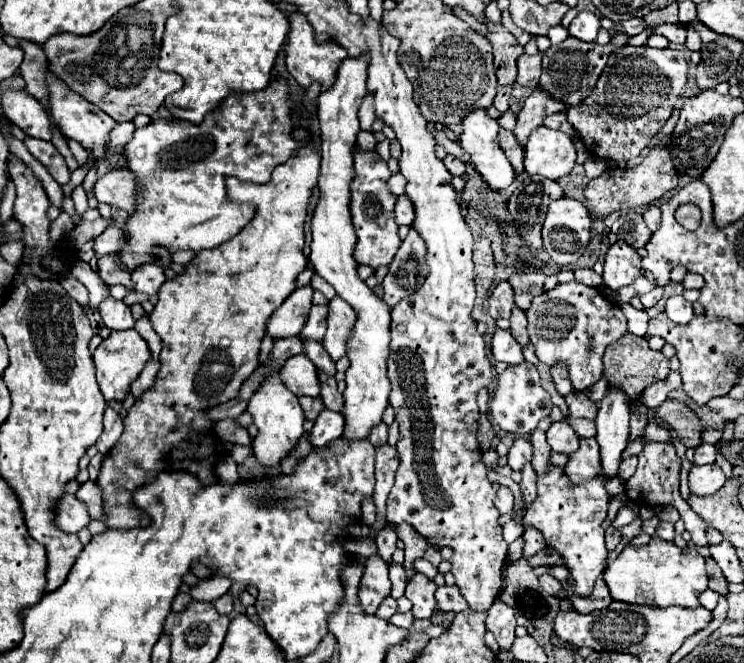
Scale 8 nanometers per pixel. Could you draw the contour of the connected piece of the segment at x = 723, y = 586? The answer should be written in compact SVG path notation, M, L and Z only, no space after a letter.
M712 558L706 560L706 572L708 572L708 578L710 578L710 584L708 584L710 590L718 592L720 596L726 596L728 594L728 582L726 582L722 570L718 568L718 564Z

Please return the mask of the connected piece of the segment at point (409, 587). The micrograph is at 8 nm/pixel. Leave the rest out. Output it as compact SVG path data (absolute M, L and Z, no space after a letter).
M416 572L416 576L406 584L406 598L414 604L412 606L414 618L422 620L434 614L434 608L436 608L434 592L436 592L436 584L420 572Z

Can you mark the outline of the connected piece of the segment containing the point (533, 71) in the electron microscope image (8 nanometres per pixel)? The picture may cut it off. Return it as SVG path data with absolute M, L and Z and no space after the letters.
M522 54L518 58L518 80L516 80L516 84L536 88L538 80L540 80L540 58L542 58L540 54L534 54L534 56Z

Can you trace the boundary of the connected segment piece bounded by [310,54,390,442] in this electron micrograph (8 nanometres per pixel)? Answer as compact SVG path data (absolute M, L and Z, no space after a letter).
M368 56L346 58L338 68L336 84L318 96L318 122L322 138L322 166L320 166L320 200L316 204L310 232L312 232L312 252L310 260L316 272L336 288L336 294L344 298L356 312L358 320L348 342L350 368L346 372L344 390L344 440L368 440L370 428L382 422L382 412L388 406L390 380L386 376L386 360L390 356L390 306L384 304L360 278L356 272L356 260L352 256L356 246L356 232L350 218L350 180L354 178L354 144L360 132L358 108L366 96L366 68Z

